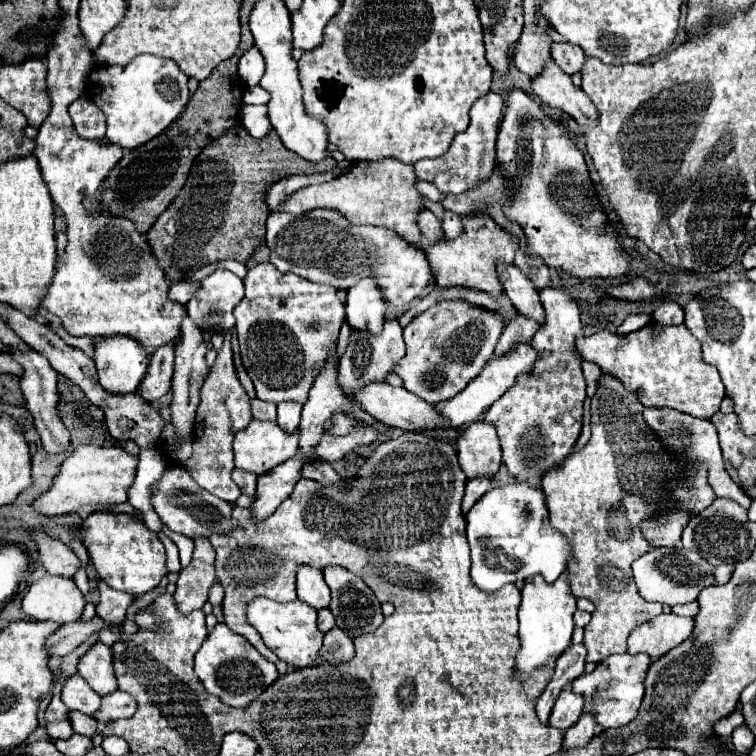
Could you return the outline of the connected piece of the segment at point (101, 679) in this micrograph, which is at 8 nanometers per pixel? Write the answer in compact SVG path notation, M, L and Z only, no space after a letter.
M100 641L96 643L78 663L78 673L84 677L84 681L98 693L98 695L110 695L118 691L114 667L112 667L112 653L110 649Z

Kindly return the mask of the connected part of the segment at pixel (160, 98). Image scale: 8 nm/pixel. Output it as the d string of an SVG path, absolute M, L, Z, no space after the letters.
M138 55L128 65L98 65L88 73L86 97L106 115L106 139L122 149L136 149L162 133L184 111L190 91L188 77L174 61Z

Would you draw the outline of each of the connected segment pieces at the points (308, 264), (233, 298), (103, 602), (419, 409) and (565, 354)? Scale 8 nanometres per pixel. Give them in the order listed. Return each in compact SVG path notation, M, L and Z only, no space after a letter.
M314 209L302 215L270 213L266 245L270 249L270 263L278 271L294 273L314 283L328 283L340 291L348 291L362 277L374 275L382 299L396 309L420 297L424 287L434 283L434 271L420 247L390 229L352 225L338 209Z
M216 269L214 273L210 273L208 277L204 277L200 281L198 291L186 303L186 313L188 313L188 317L192 317L192 321L196 323L196 327L202 333L224 333L224 331L230 331L236 325L236 319L234 319L232 311L240 303L242 297L244 297L242 279L236 277L228 269Z
M100 581L100 603L96 605L96 613L100 619L112 623L114 627L120 625L120 621L124 619L126 615L126 609L132 605L132 601L136 599L134 595L128 595L128 593L120 593L120 591L114 591L110 589L108 585L104 587L104 581Z
M372 383L366 385L364 389L356 391L350 395L364 411L368 411L370 415L374 415L380 423L388 425L388 427L396 427L402 431L412 431L412 433L424 433L426 437L432 439L440 439L446 443L456 443L456 439L462 435L462 429L454 429L448 425L448 421L436 411L434 405L426 403L424 399L412 395L410 391L402 389L402 387L392 387L388 383Z
M566 287L542 289L540 299L546 311L546 323L530 343L538 351L538 359L534 367L522 373L518 383L486 411L486 421L498 431L506 469L518 483L534 487L540 487L548 469L560 465L572 453L582 429L586 399L582 357L576 351L576 339L584 335L578 305Z

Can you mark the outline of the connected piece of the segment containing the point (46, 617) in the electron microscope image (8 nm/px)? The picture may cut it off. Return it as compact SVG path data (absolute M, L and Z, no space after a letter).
M46 575L32 583L22 599L26 615L38 621L56 621L60 625L78 621L82 617L86 599L76 587L74 579Z

